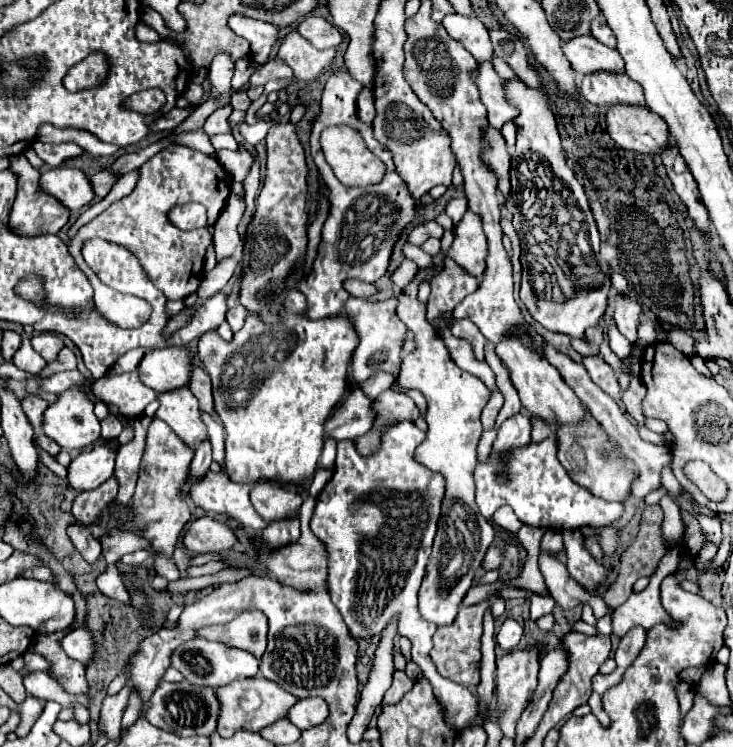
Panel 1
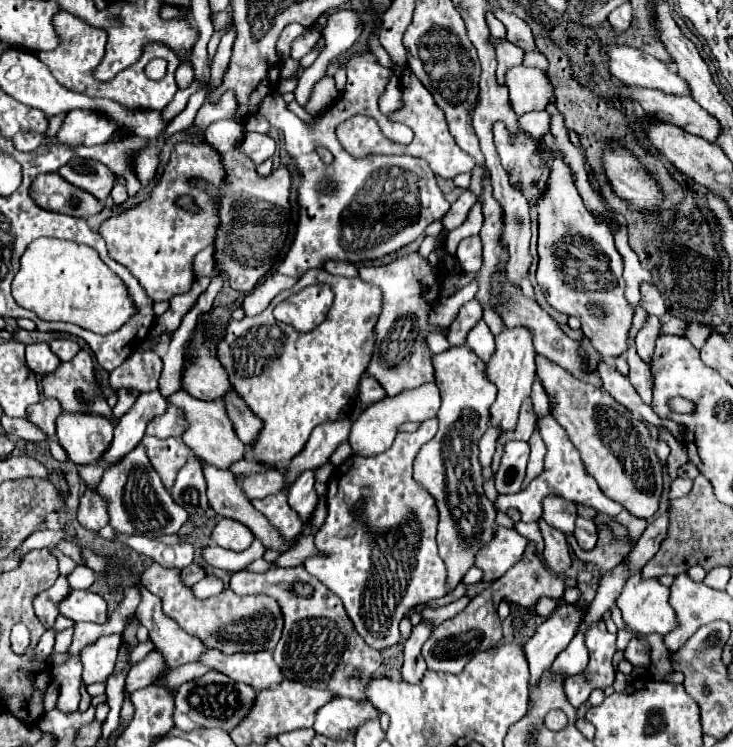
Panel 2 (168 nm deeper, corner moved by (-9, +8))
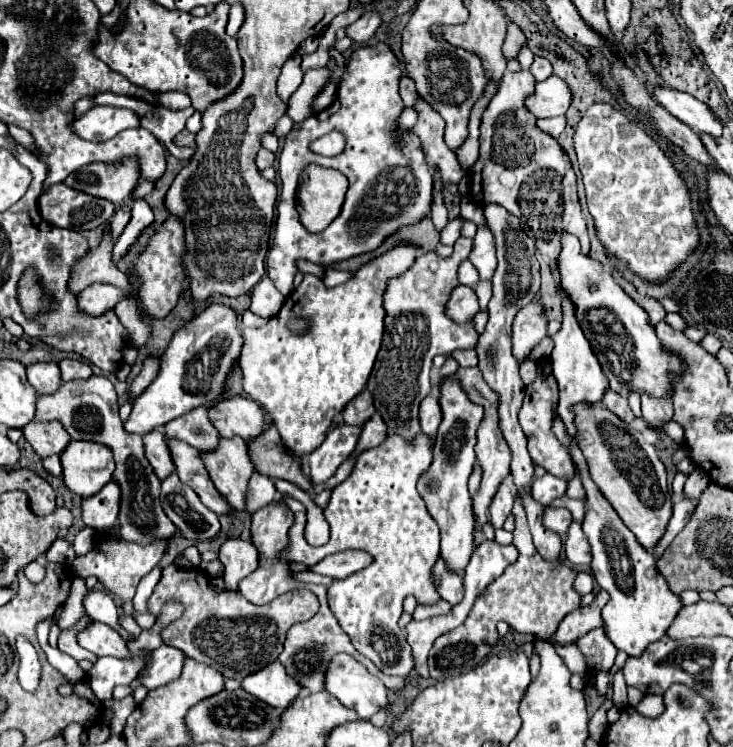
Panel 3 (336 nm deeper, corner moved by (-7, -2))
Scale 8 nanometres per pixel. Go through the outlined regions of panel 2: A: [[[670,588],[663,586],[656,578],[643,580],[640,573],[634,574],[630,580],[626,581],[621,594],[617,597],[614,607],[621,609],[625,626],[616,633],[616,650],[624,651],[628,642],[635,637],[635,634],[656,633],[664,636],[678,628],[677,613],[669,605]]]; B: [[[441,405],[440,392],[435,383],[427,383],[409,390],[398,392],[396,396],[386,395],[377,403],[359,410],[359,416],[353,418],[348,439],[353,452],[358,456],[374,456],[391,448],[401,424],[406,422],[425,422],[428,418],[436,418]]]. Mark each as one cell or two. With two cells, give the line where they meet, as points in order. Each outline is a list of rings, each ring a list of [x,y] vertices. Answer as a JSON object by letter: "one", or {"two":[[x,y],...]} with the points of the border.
{"A":"one","B":"one"}

